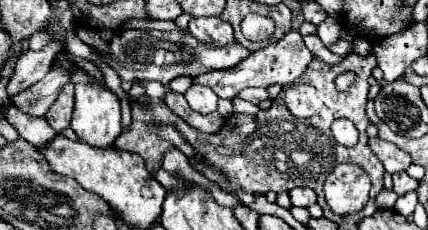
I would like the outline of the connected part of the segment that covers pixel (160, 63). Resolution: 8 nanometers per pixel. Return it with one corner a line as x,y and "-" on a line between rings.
125,29
123,33
117,33
109,41
109,55
103,57
123,81
133,79
147,79
147,81
159,81
167,85
171,79
179,75
197,77
215,69
227,69
243,61
249,51
241,45
227,45
227,47
213,47
207,43
197,41
195,37
181,35
181,33
165,33
165,31
153,31
157,33
157,39
149,35
151,31
139,31
139,29

